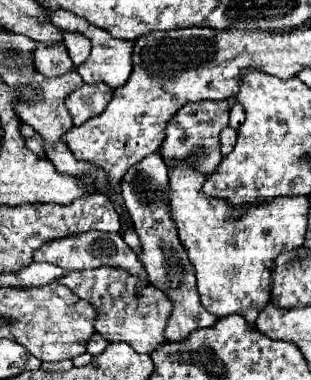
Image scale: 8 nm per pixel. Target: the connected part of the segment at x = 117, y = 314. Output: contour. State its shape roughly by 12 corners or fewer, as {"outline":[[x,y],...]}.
{"outline":[[119,268],[57,280],[97,308],[97,332],[151,354],[173,304]]}

